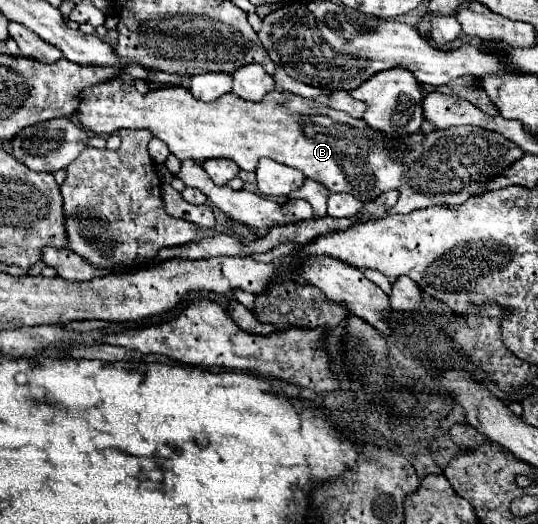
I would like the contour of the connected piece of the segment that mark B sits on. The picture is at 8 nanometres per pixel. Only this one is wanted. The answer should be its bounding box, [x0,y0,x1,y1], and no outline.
[77,74,513,214]

